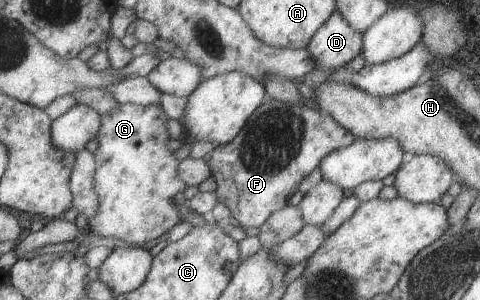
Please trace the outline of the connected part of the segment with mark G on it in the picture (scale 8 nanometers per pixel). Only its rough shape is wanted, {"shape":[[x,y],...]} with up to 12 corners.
{"shape":[[119,104],[95,140],[89,228],[150,247],[189,187],[167,115]]}

